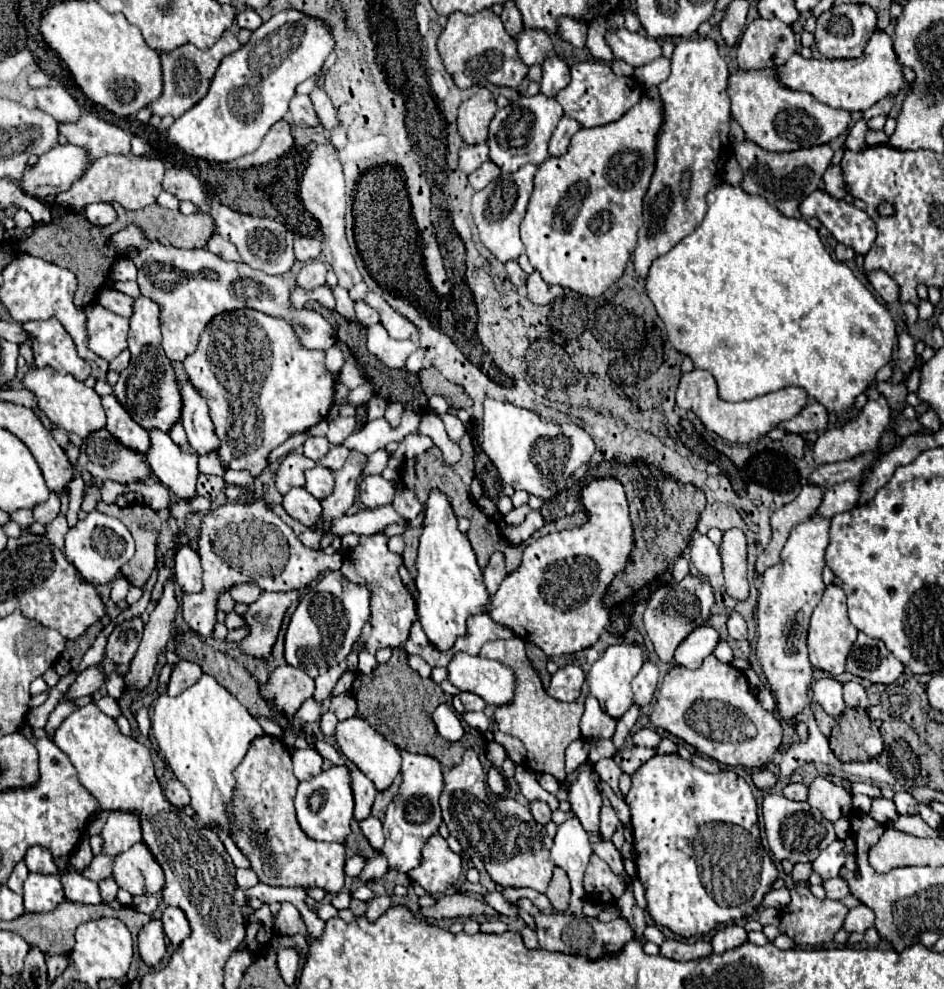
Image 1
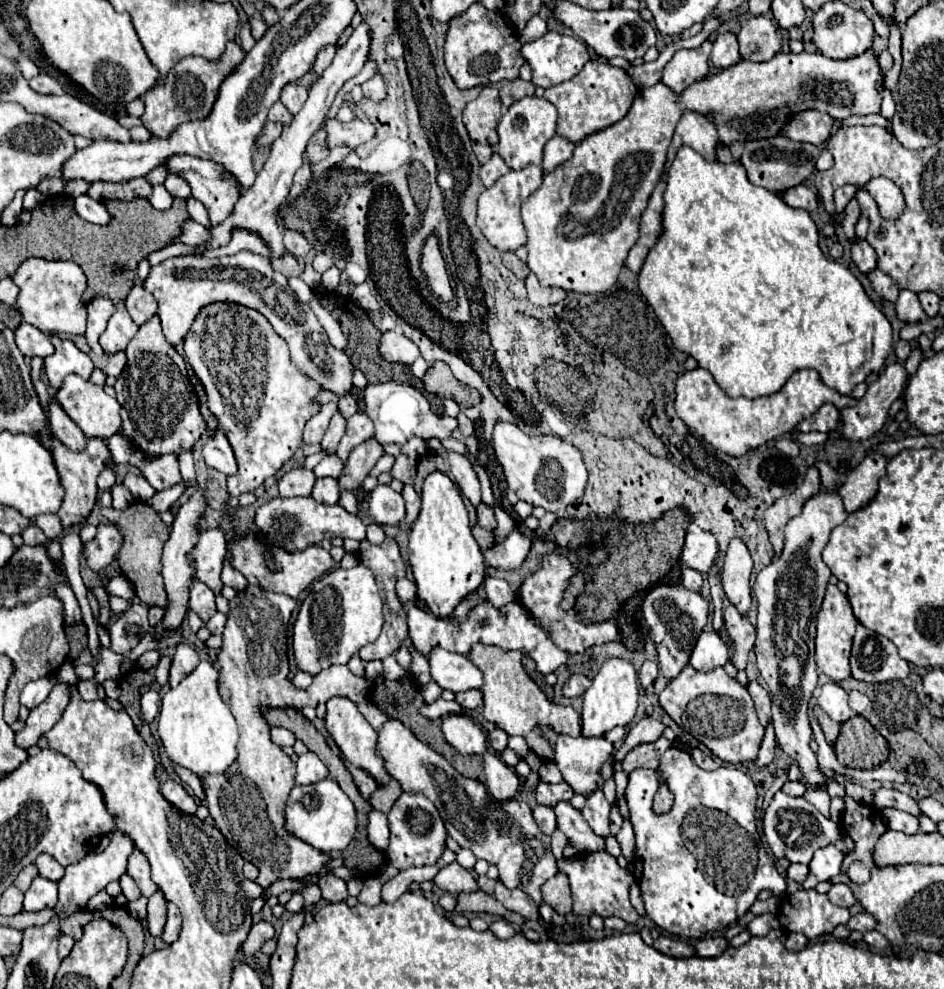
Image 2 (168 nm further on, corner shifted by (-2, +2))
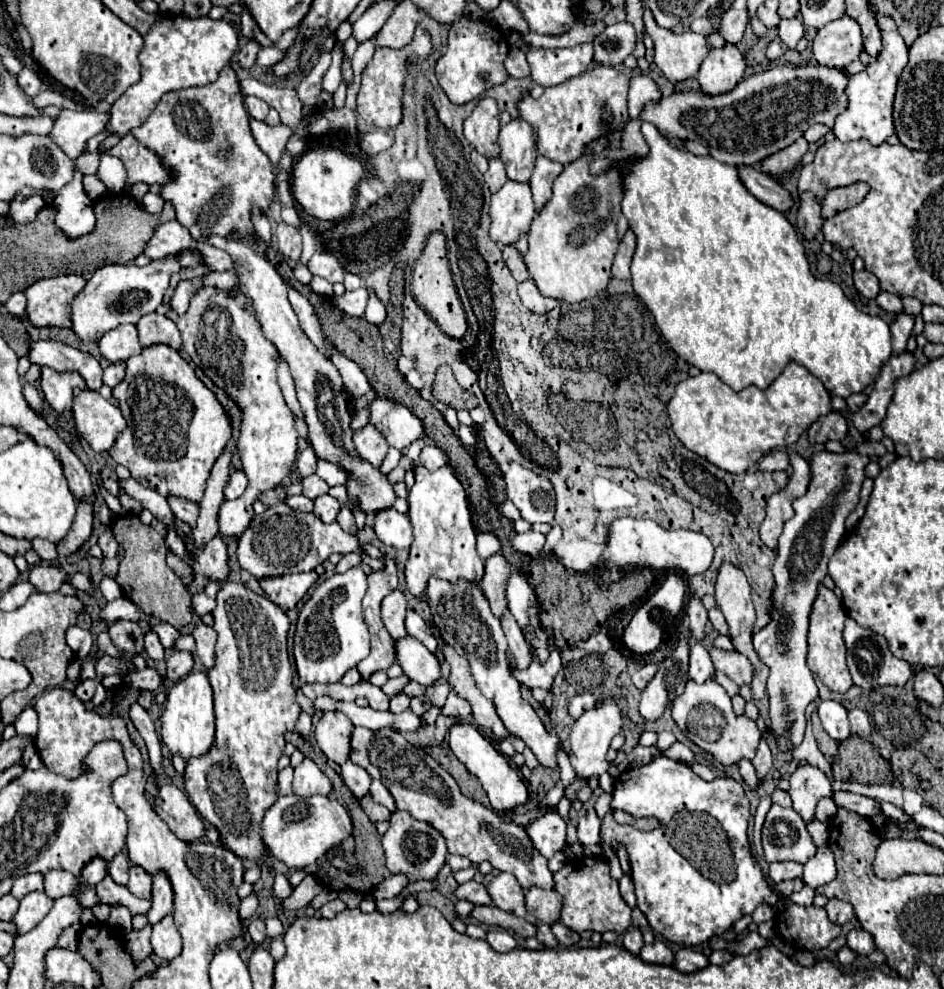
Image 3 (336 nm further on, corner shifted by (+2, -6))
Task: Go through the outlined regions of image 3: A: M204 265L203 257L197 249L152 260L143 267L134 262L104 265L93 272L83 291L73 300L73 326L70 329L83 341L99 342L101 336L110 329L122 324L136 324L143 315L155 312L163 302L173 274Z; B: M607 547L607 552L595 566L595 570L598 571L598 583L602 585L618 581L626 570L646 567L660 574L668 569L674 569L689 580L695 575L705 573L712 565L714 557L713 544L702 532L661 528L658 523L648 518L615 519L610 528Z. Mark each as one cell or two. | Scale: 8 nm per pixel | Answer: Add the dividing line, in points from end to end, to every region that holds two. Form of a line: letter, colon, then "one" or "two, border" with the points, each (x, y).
A: one
B: one

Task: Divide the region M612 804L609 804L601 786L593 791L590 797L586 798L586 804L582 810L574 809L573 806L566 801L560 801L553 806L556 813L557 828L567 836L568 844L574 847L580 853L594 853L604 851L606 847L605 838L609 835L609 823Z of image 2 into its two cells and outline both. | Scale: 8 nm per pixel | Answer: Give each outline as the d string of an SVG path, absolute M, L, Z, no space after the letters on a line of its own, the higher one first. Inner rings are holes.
M601 786L586 798L586 804L580 812L585 821L591 827L596 836L607 838L609 835L609 823L612 804L609 804Z
M566 801L553 806L556 813L557 828L567 836L568 844L580 853L604 851L606 840L596 836L585 821L583 814Z

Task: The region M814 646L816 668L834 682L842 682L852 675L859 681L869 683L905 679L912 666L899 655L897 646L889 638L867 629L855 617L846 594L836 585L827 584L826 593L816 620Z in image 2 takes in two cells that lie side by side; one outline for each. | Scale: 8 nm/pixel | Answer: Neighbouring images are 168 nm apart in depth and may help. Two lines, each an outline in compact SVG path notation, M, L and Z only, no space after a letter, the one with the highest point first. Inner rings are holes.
M827 584L826 593L816 620L816 637L814 642L816 654L814 659L816 659L816 668L818 668L819 672L827 675L834 682L842 682L852 675L850 655L857 622L859 621L853 613L846 594L839 591L836 585Z
M857 622L850 655L852 677L869 683L905 679L912 666L899 655L889 638Z

